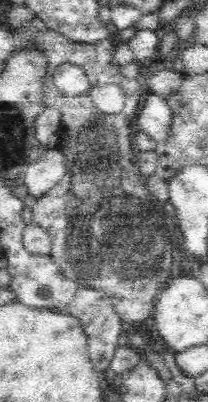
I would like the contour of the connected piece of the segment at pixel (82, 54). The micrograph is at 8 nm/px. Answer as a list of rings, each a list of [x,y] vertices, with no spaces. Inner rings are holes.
[[[39,18],[32,19],[30,25],[22,31],[22,40],[34,40],[38,48],[48,54],[48,69],[44,96],[46,107],[59,111],[60,127],[53,146],[61,151],[66,163],[66,175],[44,198],[39,198],[31,207],[32,223],[38,225],[51,238],[50,256],[68,279],[83,288],[100,289],[111,296],[112,306],[120,321],[138,323],[151,317],[155,301],[160,293],[176,279],[176,257],[186,257],[184,243],[172,244],[171,239],[183,239],[182,230],[178,226],[176,216],[167,216],[164,203],[148,190],[148,179],[141,175],[140,167],[136,165],[136,152],[133,146],[133,136],[137,114],[140,112],[145,92],[140,83],[124,77],[121,66],[116,61],[118,44],[112,37],[107,37],[95,44],[83,44],[66,39],[58,31],[50,29]],[[64,63],[72,63],[79,67],[88,78],[90,87],[100,87],[104,84],[118,84],[125,95],[124,107],[113,114],[102,114],[88,92],[69,96],[60,93],[54,82],[56,69]]]

